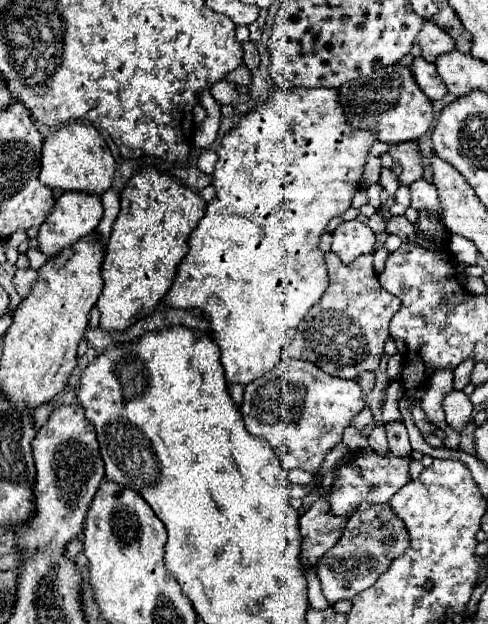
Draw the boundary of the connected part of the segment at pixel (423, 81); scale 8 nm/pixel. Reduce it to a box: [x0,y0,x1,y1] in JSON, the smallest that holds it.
[410,58,448,100]

